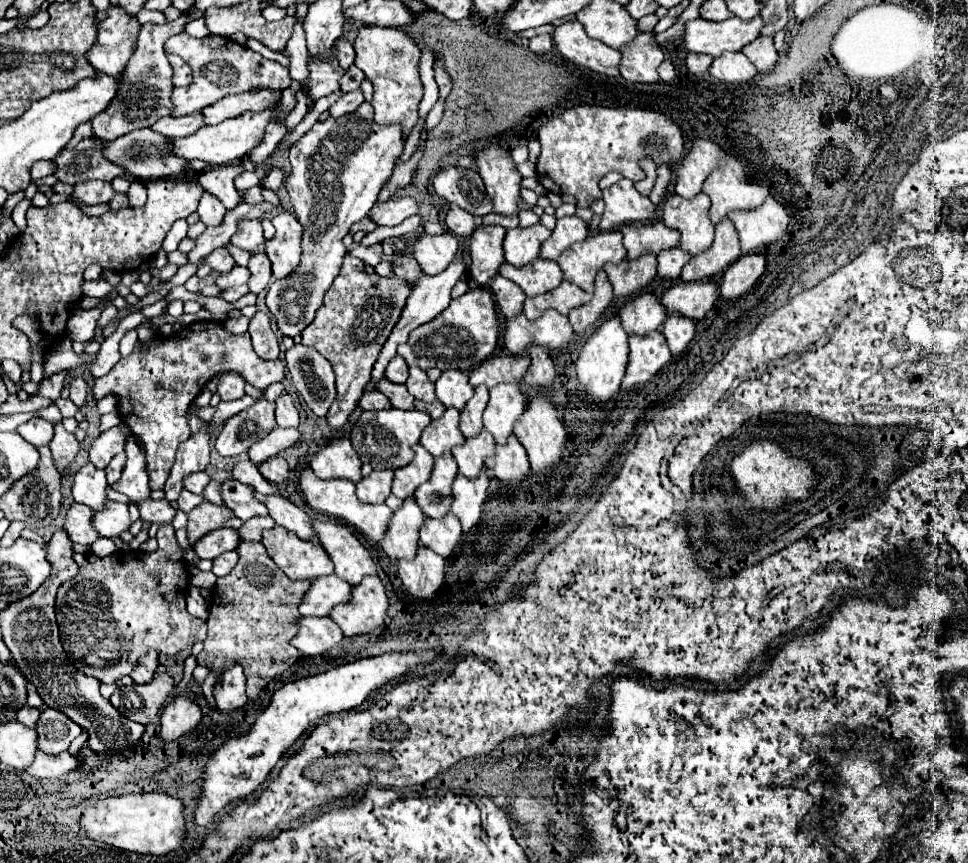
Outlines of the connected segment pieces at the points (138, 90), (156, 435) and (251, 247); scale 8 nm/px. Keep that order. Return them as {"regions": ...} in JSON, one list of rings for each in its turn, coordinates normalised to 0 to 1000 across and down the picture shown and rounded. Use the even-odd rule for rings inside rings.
{"regions":[[[[186,19],[184,23],[163,30],[163,28],[147,28],[143,37],[143,53],[140,60],[136,63],[130,83],[136,88],[136,97],[132,102],[124,102],[124,116],[120,121],[114,121],[107,132],[95,138],[95,153],[103,162],[120,162],[122,158],[128,158],[136,151],[143,148],[153,148],[157,146],[163,137],[174,134],[174,125],[178,123],[176,118],[176,88],[178,88],[178,76],[174,74],[171,60],[169,60],[169,49],[180,42],[190,37],[192,19]]],[[[213,371],[190,378],[176,392],[161,387],[153,399],[140,394],[134,413],[124,419],[105,438],[97,438],[95,461],[120,459],[122,480],[134,501],[145,510],[151,524],[151,547],[155,552],[155,565],[167,568],[176,542],[180,538],[182,519],[196,508],[196,494],[192,487],[194,470],[209,454],[213,443],[233,429],[244,429],[262,450],[273,452],[281,443],[293,440],[293,424],[289,417],[269,415],[254,387],[238,387],[227,373]]],[[[248,255],[246,267],[240,273],[240,283],[256,292],[264,292],[273,280],[269,255]]]]}

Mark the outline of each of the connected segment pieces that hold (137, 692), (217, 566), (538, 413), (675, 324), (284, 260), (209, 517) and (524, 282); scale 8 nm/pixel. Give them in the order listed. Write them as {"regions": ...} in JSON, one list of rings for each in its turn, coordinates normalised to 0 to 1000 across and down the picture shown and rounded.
{"regions":[[[[159,781],[159,786],[151,793],[134,793],[122,795],[114,806],[114,813],[122,825],[126,825],[132,834],[155,839],[163,827],[163,820],[178,806],[180,788],[174,781]]],[[[231,640],[223,649],[219,649],[219,663],[223,667],[233,667],[244,656],[244,649],[246,649],[244,640]]],[[[558,457],[552,459],[543,468],[543,475],[539,477],[539,482],[535,484],[535,489],[531,494],[531,503],[535,505],[535,510],[543,519],[545,531],[548,531],[548,540],[552,547],[568,545],[579,533],[579,521],[581,521],[581,514],[585,510],[585,498],[583,498],[583,491],[579,489],[576,477],[574,477],[568,461],[558,459]]],[[[690,364],[688,373],[684,375],[684,387],[688,389],[688,396],[694,406],[694,410],[702,410],[711,396],[717,392],[717,371],[702,366],[702,364]]],[[[289,246],[281,253],[285,271],[275,278],[273,292],[281,304],[283,322],[293,322],[298,315],[306,313],[310,304],[310,273],[312,264],[306,260],[306,253],[300,246]]],[[[211,579],[209,584],[205,584],[196,596],[194,596],[194,623],[196,630],[200,630],[207,621],[227,612],[231,607],[231,603],[236,603],[240,596],[236,593],[236,589],[219,584],[215,579]]],[[[554,299],[541,311],[531,311],[525,304],[521,304],[514,313],[517,320],[535,329],[543,338],[543,343],[556,343],[568,338],[581,327],[579,308],[572,301],[562,301],[562,299]]]]}

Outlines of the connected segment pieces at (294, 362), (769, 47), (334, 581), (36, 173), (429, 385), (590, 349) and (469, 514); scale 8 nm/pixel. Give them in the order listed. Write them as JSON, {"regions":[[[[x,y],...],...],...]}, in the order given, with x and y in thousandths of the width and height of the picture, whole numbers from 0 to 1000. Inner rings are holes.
{"regions":[[[[304,399],[295,406],[295,424],[302,436],[302,445],[312,457],[314,466],[326,482],[337,482],[345,461],[345,431],[339,417],[322,401]]],[[[783,42],[781,46],[777,46],[771,56],[767,56],[767,60],[773,65],[773,70],[785,81],[785,83],[793,83],[802,76],[804,70],[804,60],[800,56],[800,49],[795,42]]],[[[329,667],[320,674],[320,684],[314,688],[314,695],[310,700],[312,714],[339,714],[339,709],[347,702],[360,695],[362,691],[362,677],[355,674],[351,667]]],[[[37,188],[33,195],[31,195],[31,204],[37,209],[37,206],[45,206],[45,204],[52,204],[54,202],[54,188]]],[[[430,424],[421,429],[421,440],[419,440],[417,447],[432,463],[438,463],[438,466],[448,466],[450,463],[450,459],[448,459],[448,443],[444,443],[440,431],[430,426]]],[[[632,366],[607,389],[607,394],[601,399],[597,408],[595,431],[599,445],[610,459],[618,463],[630,463],[640,452],[640,443],[647,431],[647,415],[649,415],[649,387],[640,375],[640,366]]],[[[502,542],[496,545],[492,554],[481,554],[479,549],[473,549],[467,561],[467,593],[477,605],[477,614],[483,616],[498,596],[498,584],[502,582],[506,554],[502,549]]]]}

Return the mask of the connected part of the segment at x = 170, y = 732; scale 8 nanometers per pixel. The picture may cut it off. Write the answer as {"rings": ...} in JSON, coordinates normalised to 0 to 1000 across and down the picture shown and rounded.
{"rings":[[[194,806],[178,809],[165,830],[165,853],[171,860],[184,857],[188,851],[200,846],[209,832],[207,818]]]}

